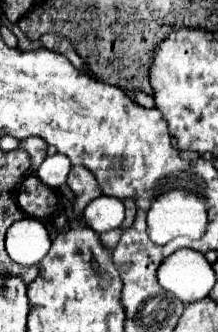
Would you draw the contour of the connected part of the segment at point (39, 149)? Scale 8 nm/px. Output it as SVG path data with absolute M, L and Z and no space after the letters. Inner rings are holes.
M30 136L30 138L26 138L26 140L20 142L18 148L22 148L24 152L28 152L28 156L30 156L30 172L32 174L36 174L38 168L40 168L40 164L44 162L44 158L46 158L46 146L48 144L42 138L38 138L38 136Z

